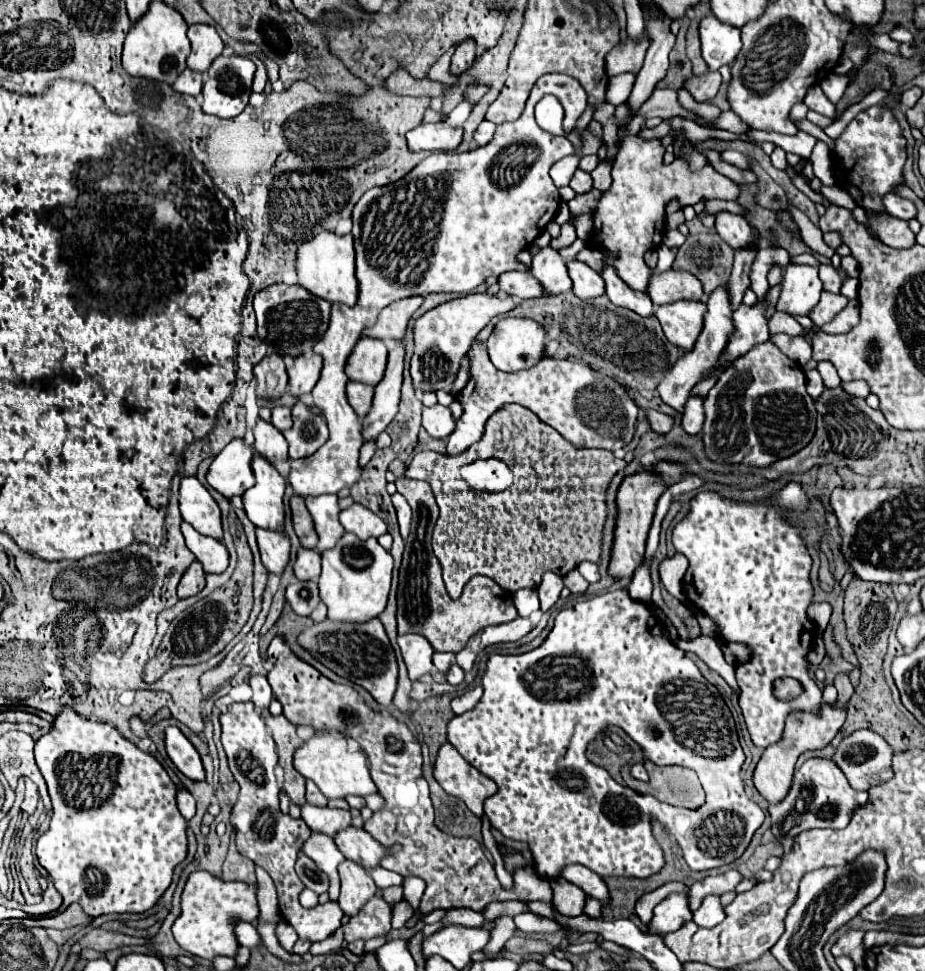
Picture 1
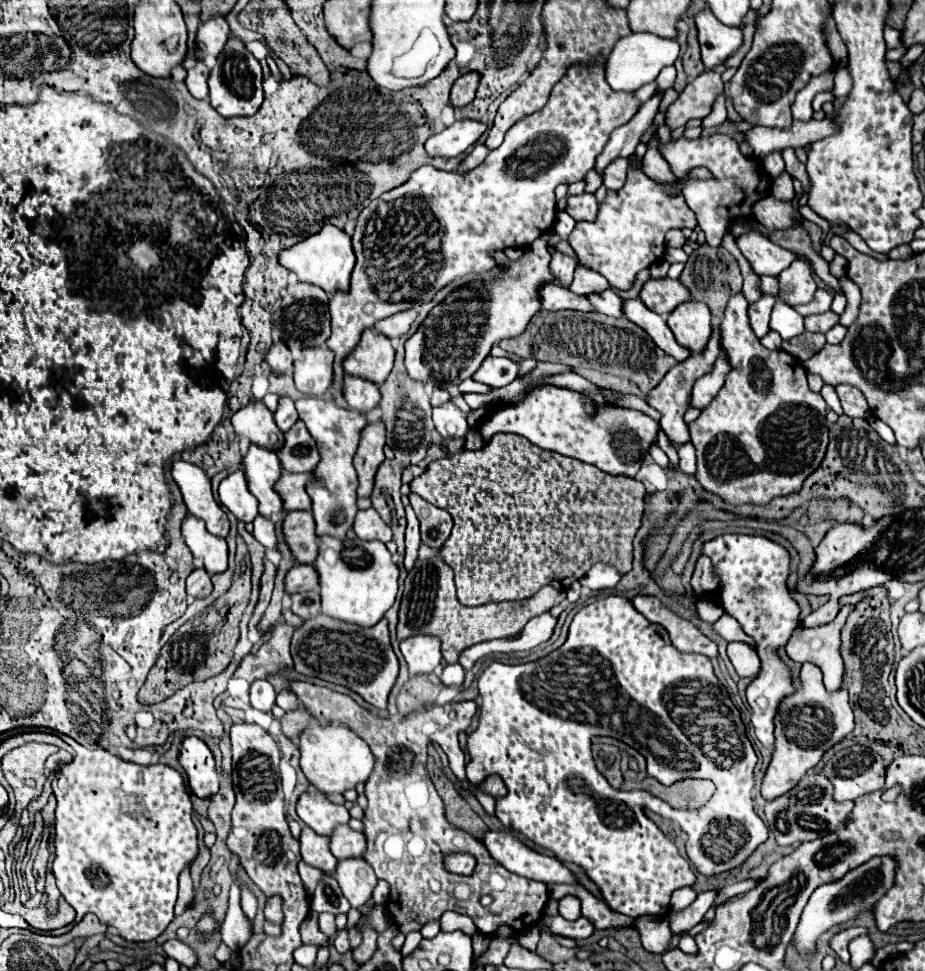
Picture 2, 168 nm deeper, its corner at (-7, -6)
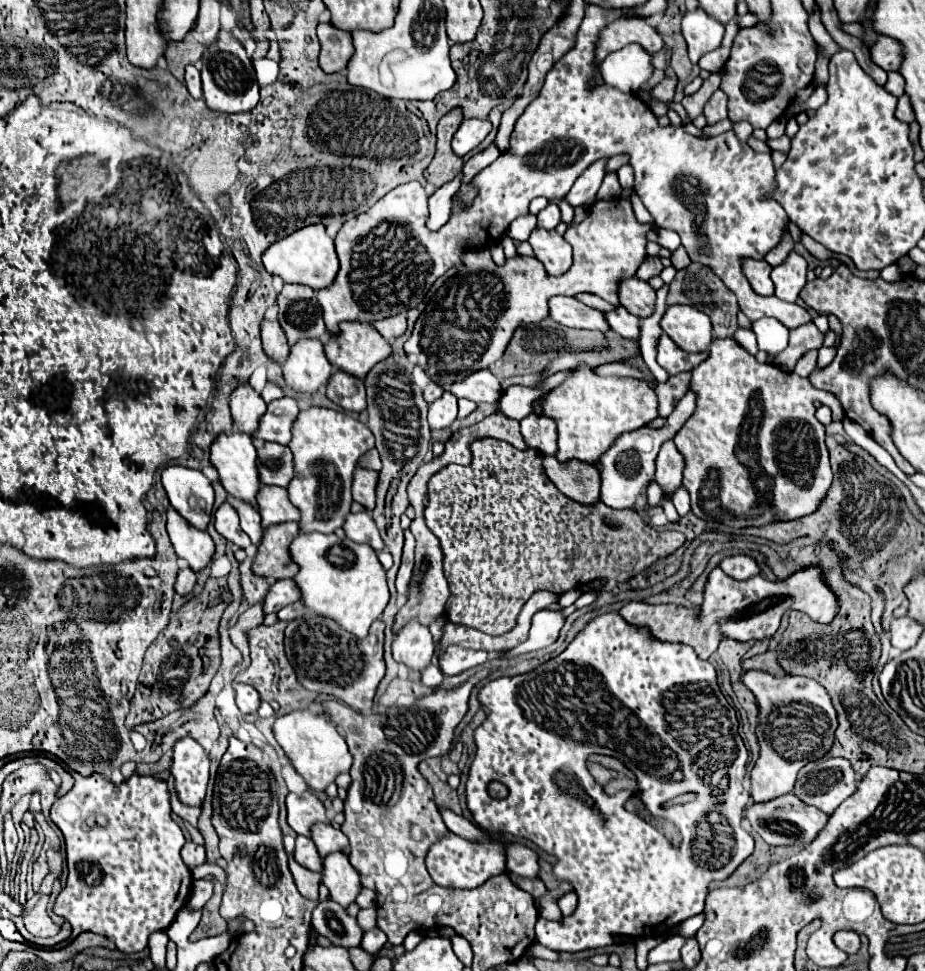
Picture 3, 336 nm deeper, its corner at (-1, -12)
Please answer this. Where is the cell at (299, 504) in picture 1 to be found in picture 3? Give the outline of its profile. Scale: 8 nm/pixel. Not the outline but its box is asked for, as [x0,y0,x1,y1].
[252,522,298,580]

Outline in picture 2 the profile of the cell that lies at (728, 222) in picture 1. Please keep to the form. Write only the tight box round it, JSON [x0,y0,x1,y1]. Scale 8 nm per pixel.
[736,232,796,276]

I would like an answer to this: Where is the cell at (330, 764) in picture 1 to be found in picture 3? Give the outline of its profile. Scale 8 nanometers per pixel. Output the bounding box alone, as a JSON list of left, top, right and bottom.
[274,710,352,792]

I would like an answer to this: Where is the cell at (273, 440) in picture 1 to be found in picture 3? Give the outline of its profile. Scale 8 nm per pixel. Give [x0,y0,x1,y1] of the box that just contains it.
[230,384,266,436]

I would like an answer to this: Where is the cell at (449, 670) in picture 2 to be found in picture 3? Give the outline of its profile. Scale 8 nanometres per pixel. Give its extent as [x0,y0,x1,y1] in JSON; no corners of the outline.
[422,664,444,688]

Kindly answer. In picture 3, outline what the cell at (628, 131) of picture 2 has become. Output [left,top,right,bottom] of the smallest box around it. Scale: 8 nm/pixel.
[566,158,608,208]

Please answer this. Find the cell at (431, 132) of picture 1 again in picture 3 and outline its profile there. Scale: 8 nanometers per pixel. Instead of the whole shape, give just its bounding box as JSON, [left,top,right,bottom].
[452,120,492,156]

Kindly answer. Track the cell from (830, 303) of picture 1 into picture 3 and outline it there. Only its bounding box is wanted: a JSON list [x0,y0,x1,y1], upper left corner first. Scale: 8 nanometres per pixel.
[776,322,824,372]

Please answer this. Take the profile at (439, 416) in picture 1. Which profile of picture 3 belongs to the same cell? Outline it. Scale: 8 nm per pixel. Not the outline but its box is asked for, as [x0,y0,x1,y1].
[428,392,458,430]

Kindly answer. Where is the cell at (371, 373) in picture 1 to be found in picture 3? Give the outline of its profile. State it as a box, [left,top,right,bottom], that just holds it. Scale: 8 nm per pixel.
[324,322,392,380]

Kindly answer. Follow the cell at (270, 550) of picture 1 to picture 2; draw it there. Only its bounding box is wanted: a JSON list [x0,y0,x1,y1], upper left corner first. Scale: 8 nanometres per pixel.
[254,516,276,548]

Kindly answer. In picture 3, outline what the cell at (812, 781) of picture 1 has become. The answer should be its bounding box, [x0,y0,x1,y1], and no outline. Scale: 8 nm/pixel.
[746,792,830,846]

